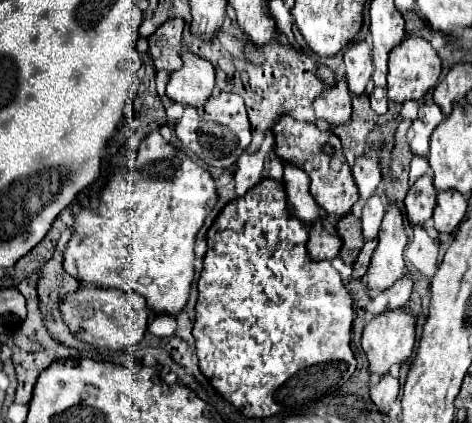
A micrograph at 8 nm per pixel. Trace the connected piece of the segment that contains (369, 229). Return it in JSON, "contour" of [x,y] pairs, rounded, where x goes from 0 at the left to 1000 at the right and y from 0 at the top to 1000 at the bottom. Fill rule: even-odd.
{"contour":[[[801,459],[784,463],[784,473],[771,473],[763,520],[767,520],[767,548],[771,548],[775,567],[788,567],[801,558],[809,511],[814,511],[814,478]]]}

